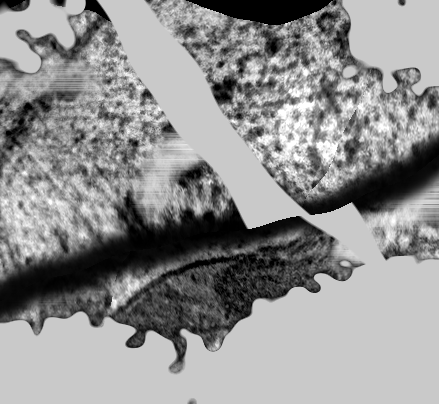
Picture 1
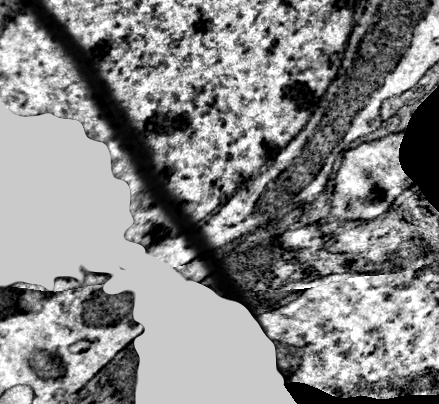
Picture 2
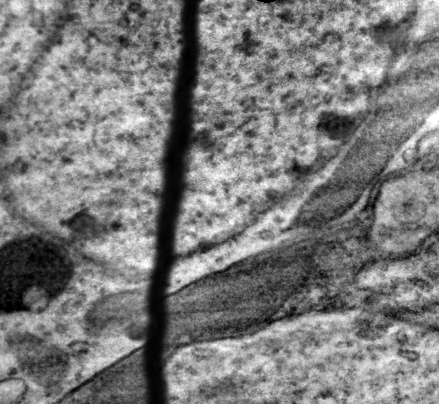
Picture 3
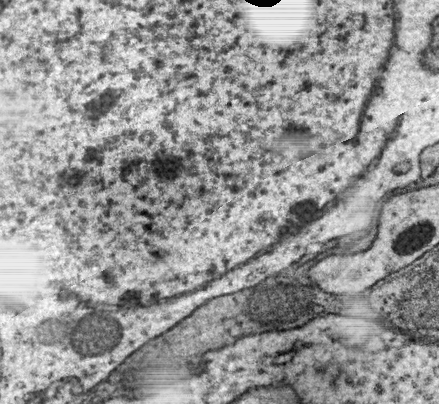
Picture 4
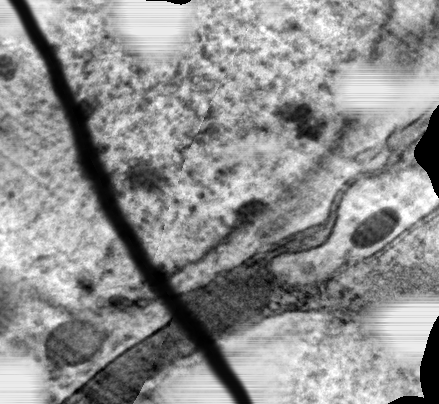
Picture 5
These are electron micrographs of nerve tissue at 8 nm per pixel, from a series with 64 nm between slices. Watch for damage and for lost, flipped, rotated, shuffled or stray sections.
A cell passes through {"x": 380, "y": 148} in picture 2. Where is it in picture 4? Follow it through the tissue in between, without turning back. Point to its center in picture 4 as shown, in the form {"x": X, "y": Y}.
{"x": 411, "y": 223}

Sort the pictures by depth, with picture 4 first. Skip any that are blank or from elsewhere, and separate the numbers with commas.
4, 5, 1, 2, 3

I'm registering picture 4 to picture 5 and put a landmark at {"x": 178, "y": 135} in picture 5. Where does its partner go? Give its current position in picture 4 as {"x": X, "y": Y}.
{"x": 202, "y": 124}

